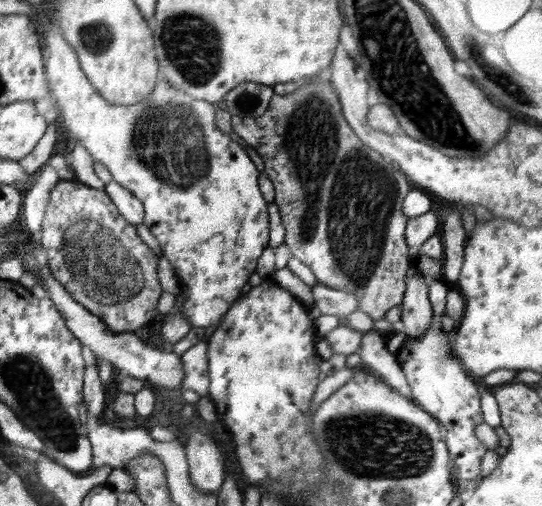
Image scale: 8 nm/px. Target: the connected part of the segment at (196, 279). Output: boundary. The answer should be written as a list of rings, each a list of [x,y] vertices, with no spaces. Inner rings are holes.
[[[52,22],[52,27],[46,36],[44,36],[45,51],[45,72],[49,82],[50,96],[54,100],[54,104],[59,107],[62,120],[66,125],[66,136],[74,137],[86,150],[93,156],[95,161],[103,164],[113,176],[113,180],[120,186],[127,188],[133,192],[133,195],[142,202],[145,217],[143,224],[146,224],[150,232],[157,238],[161,254],[170,261],[170,265],[174,268],[174,272],[178,276],[181,283],[182,307],[178,311],[172,313],[182,313],[190,322],[192,328],[200,327],[207,331],[219,324],[223,314],[225,314],[230,305],[238,300],[243,294],[243,288],[249,282],[251,274],[256,273],[256,264],[259,256],[268,247],[269,243],[269,216],[266,200],[262,197],[258,188],[258,176],[260,172],[256,164],[248,157],[242,146],[230,139],[230,135],[222,132],[215,123],[216,106],[210,104],[206,100],[196,100],[187,92],[180,90],[177,86],[170,82],[158,79],[155,84],[153,93],[146,99],[146,102],[137,102],[132,106],[120,106],[119,104],[110,104],[106,102],[100,93],[92,86],[92,83],[86,78],[82,67],[80,66],[76,51],[64,40],[59,31],[56,22]]]

